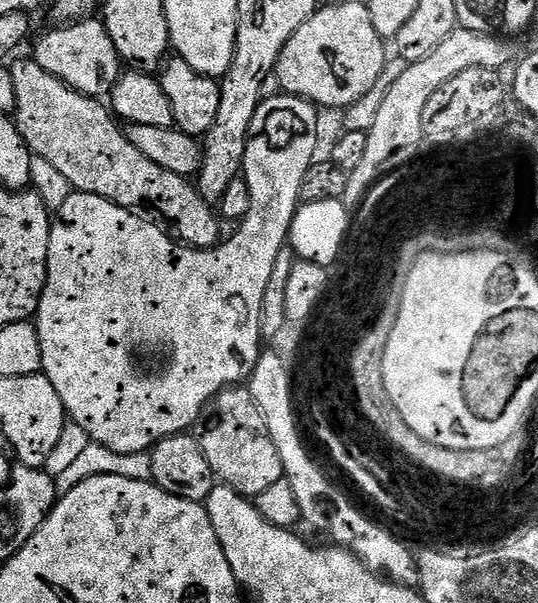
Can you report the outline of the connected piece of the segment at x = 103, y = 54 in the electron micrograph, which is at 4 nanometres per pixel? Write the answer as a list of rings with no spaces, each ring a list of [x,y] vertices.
[[[85,18],[63,26],[52,26],[36,44],[34,59],[46,74],[54,74],[74,90],[93,98],[104,98],[115,88],[122,75],[122,61],[110,42],[103,19]]]

